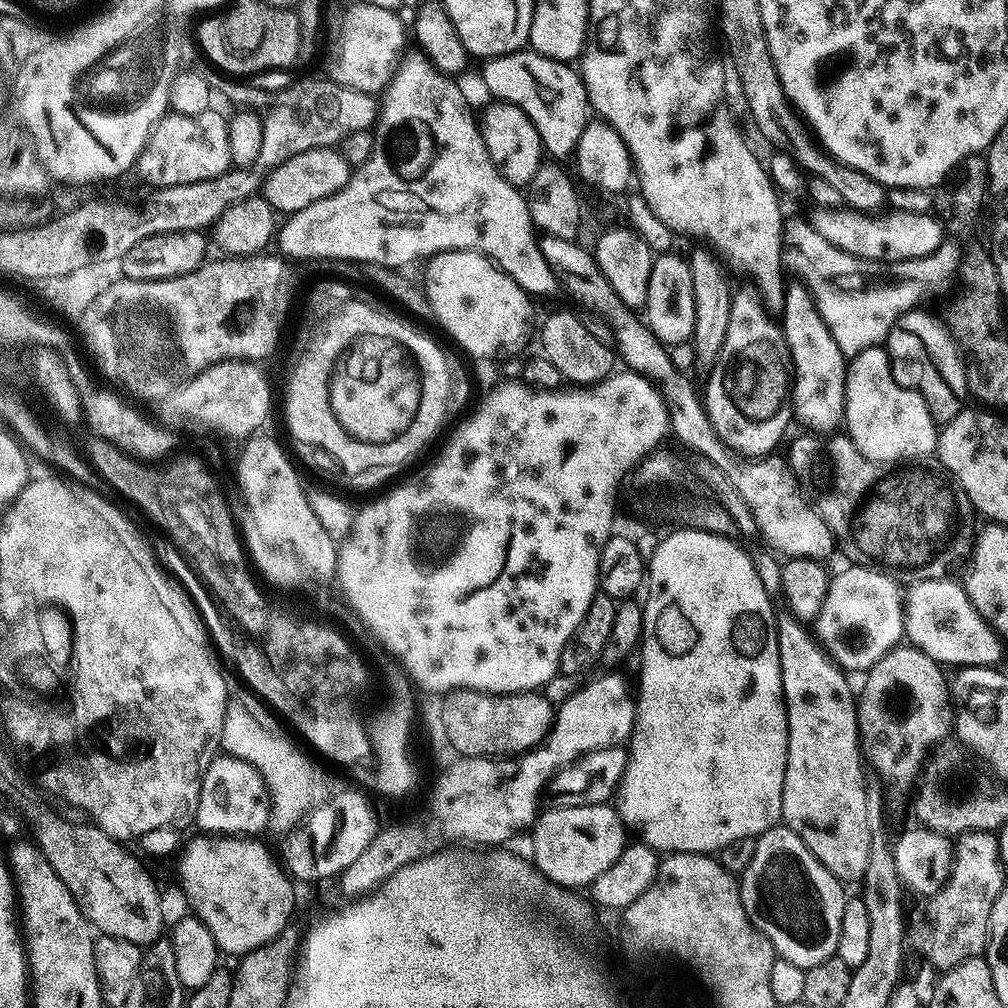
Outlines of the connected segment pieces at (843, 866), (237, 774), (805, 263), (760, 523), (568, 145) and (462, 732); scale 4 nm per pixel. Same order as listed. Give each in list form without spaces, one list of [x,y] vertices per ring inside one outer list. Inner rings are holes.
[[[789,614],[781,615],[774,625],[775,632],[780,635],[780,673],[782,674],[782,686],[784,687],[784,705],[788,711],[788,721],[792,723],[792,749],[788,754],[786,770],[784,771],[784,789],[782,790],[782,810],[780,815],[783,823],[787,827],[792,828],[794,834],[798,834],[798,838],[802,838],[802,842],[806,842],[806,846],[814,854],[814,858],[818,858],[818,862],[822,862],[822,866],[826,866],[826,870],[830,870],[830,874],[834,874],[837,880],[841,882],[849,882],[848,880],[860,882],[863,881],[866,874],[866,866],[870,858],[870,830],[866,820],[866,802],[868,801],[869,789],[867,787],[864,788],[864,772],[866,773],[866,768],[862,763],[860,727],[856,721],[857,697],[854,695],[854,688],[848,685],[847,678],[849,679],[849,677],[846,675],[845,669],[841,668],[821,648],[819,640],[809,629],[808,632],[806,629],[808,628],[803,623]]]
[[[219,755],[207,761],[200,777],[200,797],[194,813],[194,821],[200,827],[197,829],[204,834],[255,837],[270,824],[272,802],[268,798],[268,786],[253,764],[236,756]]]
[[[790,216],[785,219],[783,234],[781,236],[781,243],[783,244],[783,248],[781,249],[781,265],[785,269],[788,269],[788,268],[798,269],[799,276],[797,277],[801,280],[801,283],[804,285],[804,287],[808,289],[808,292],[811,294],[812,300],[815,302],[815,306],[817,310],[819,310],[819,314],[821,317],[832,316],[832,320],[834,320],[834,316],[836,316],[836,322],[838,322],[838,320],[842,320],[842,336],[833,336],[833,338],[835,342],[838,343],[839,349],[842,350],[845,357],[851,358],[851,357],[857,356],[858,353],[861,353],[862,350],[864,349],[877,347],[878,345],[885,343],[887,341],[887,336],[889,334],[889,331],[891,330],[891,328],[895,327],[895,323],[892,320],[892,318],[894,318],[894,316],[896,316],[898,312],[906,313],[906,312],[911,311],[912,309],[915,309],[919,305],[917,303],[919,302],[920,298],[923,296],[925,288],[938,288],[944,285],[951,277],[952,279],[955,277],[955,274],[959,271],[960,258],[963,256],[963,249],[962,249],[961,244],[959,245],[958,243],[952,240],[955,240],[955,239],[946,238],[943,241],[943,243],[941,243],[938,246],[937,250],[934,250],[933,252],[931,252],[930,255],[923,256],[923,258],[921,259],[906,259],[903,261],[893,261],[892,263],[896,267],[896,277],[899,277],[899,279],[897,280],[895,284],[892,284],[892,281],[893,281],[892,272],[887,272],[885,268],[882,269],[879,263],[872,262],[870,264],[869,272],[856,272],[856,270],[854,270],[854,264],[852,264],[852,260],[850,260],[850,255],[846,254],[845,251],[838,250],[836,246],[826,241],[826,238],[822,237],[822,234],[818,234],[818,232],[814,230],[811,224],[811,221],[808,221],[805,217],[804,219],[802,219],[802,218],[791,218]],[[854,272],[856,272],[856,274],[860,274],[860,276],[864,276],[864,278],[862,278],[862,282],[858,280],[858,284],[860,284],[860,288],[862,288],[862,292],[864,292],[864,296],[862,296],[862,292],[860,292],[860,296],[858,296],[858,298],[854,298],[854,296],[852,296],[852,294],[858,294],[858,292],[854,290],[854,282],[850,282],[850,278],[852,278],[852,274],[854,274]]]
[[[760,458],[755,462],[744,462],[740,472],[728,472],[726,480],[738,489],[742,494],[746,504],[751,508],[753,518],[756,522],[757,531],[760,536],[764,536],[765,543],[774,549],[779,555],[786,558],[808,558],[819,562],[825,561],[834,550],[834,536],[829,526],[824,522],[825,517],[817,512],[815,507],[806,503],[803,493],[796,490],[797,485],[794,483],[794,473],[787,463],[776,458]]]
[[[521,50],[507,52],[505,56],[494,56],[483,61],[484,84],[492,98],[518,106],[530,118],[530,122],[538,130],[540,143],[552,158],[571,157],[576,144],[582,138],[582,130],[586,130],[590,119],[588,95],[584,89],[584,78],[571,63],[544,56],[539,50]]]
[[[471,690],[449,692],[443,697],[443,725],[445,741],[452,743],[452,748],[460,756],[487,756],[489,758],[516,758],[544,743],[544,737],[552,731],[554,704],[546,697],[535,692],[514,692],[511,694],[489,694]]]

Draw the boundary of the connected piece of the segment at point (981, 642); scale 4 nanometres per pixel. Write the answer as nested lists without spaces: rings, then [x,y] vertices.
[[[937,578],[930,580],[915,581],[909,590],[905,591],[902,601],[904,603],[904,626],[905,632],[914,632],[914,638],[909,643],[920,648],[925,656],[935,660],[941,666],[949,666],[948,664],[956,664],[955,666],[996,666],[1001,662],[1000,647],[1002,641],[997,636],[996,631],[987,624],[978,614],[978,610],[974,610],[974,606],[970,602],[970,598],[966,594],[963,583],[952,580],[944,580],[945,578]]]

